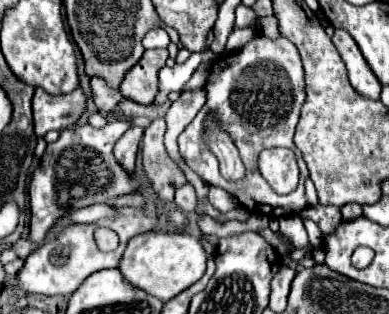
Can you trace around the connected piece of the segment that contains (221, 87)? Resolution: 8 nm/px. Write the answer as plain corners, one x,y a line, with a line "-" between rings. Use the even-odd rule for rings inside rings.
260,34
260,36
254,36
250,42
246,42
242,46
242,52
216,58
212,62
212,68
214,70
210,70
208,82
204,86
206,94
208,94
208,100
206,100
204,108
198,112
198,116
178,136
178,146
180,146
180,152
186,160
186,164
206,184
224,188
228,194
232,194
250,212
256,210
256,212
266,214
270,218
282,218
282,216
298,214
300,210
306,208
304,182
310,176
310,172
308,172
308,168
302,160
302,154
296,152
298,166
300,166
300,184
290,194
276,194
272,190
272,186
258,172
258,154
264,148
272,148
272,144
278,142
278,144
274,144
274,148
284,146
284,148
294,150
292,136
294,136
294,128
296,128
298,118
300,118
300,106
306,100
304,70
302,70
298,50
284,36
278,36
276,40
270,40
270,38
-
210,110
218,112
220,124
224,126
224,130
230,132
234,144
240,150
240,158
246,166
246,176
238,182
230,182
230,180
224,180
220,176
216,156
200,140
202,122
208,116
-
250,200
254,200
256,204
250,204

